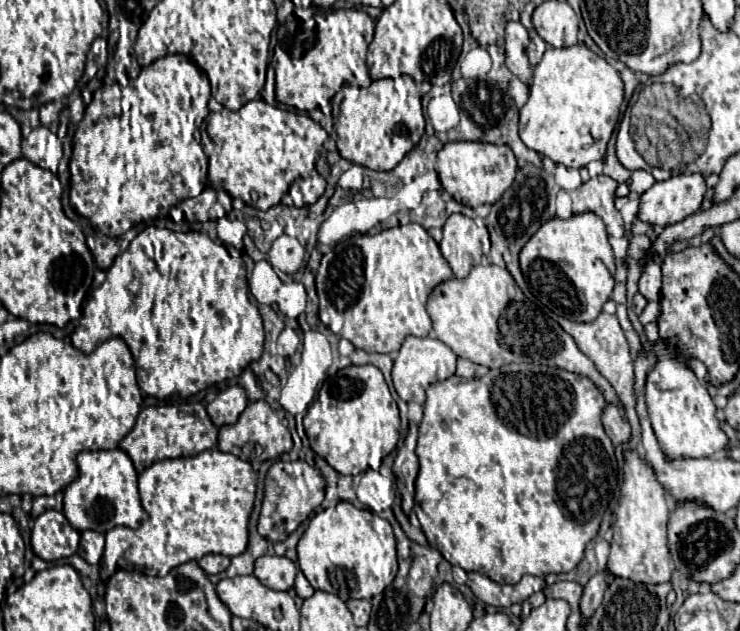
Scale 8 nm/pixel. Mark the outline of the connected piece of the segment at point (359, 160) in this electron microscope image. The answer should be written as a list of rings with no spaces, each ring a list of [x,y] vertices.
[[[377,80],[371,82],[369,88],[357,88],[357,86],[343,86],[331,100],[333,106],[333,122],[334,130],[337,135],[337,150],[343,158],[351,160],[353,164],[361,164],[367,166],[371,170],[393,170],[401,158],[413,150],[417,146],[417,142],[421,140],[423,132],[425,132],[425,118],[423,118],[423,110],[421,110],[421,94],[417,90],[407,90],[405,92],[397,92],[395,86],[393,90],[389,90],[391,100],[387,100],[387,96],[381,94],[381,90],[377,92]]]

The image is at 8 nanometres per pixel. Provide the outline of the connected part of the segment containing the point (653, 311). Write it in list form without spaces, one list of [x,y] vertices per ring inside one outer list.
[[[649,302],[643,310],[643,314],[639,316],[639,322],[645,326],[647,322],[655,322],[659,318],[659,302]]]

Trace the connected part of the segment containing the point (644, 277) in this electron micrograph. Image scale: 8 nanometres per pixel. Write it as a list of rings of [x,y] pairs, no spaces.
[[[651,260],[641,274],[639,280],[639,292],[647,300],[659,300],[659,290],[661,290],[661,266],[657,260]]]

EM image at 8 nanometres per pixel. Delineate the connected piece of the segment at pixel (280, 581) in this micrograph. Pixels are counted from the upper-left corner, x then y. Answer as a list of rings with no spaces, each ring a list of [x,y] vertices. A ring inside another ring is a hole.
[[[261,556],[255,560],[253,576],[261,580],[271,590],[289,590],[293,588],[293,580],[297,574],[297,566],[285,556]]]

